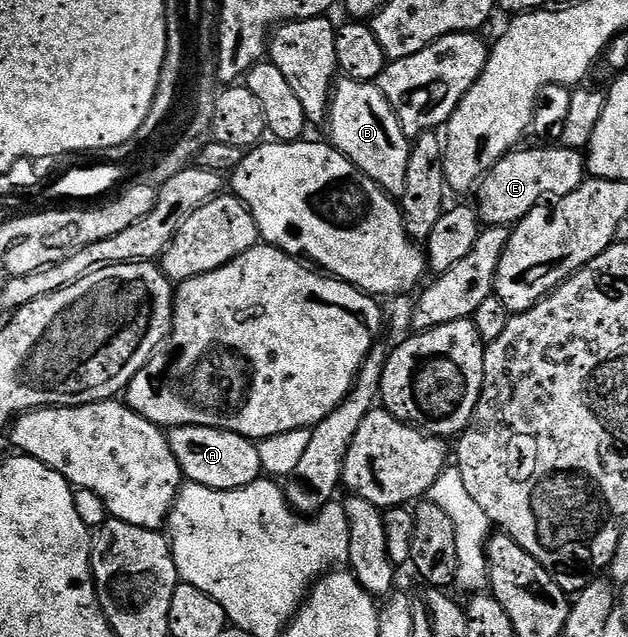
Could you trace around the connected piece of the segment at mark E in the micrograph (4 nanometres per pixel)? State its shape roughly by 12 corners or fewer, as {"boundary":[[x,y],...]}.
{"boundary":[[562,145],[516,149],[478,184],[484,224],[514,225],[585,178]]}

